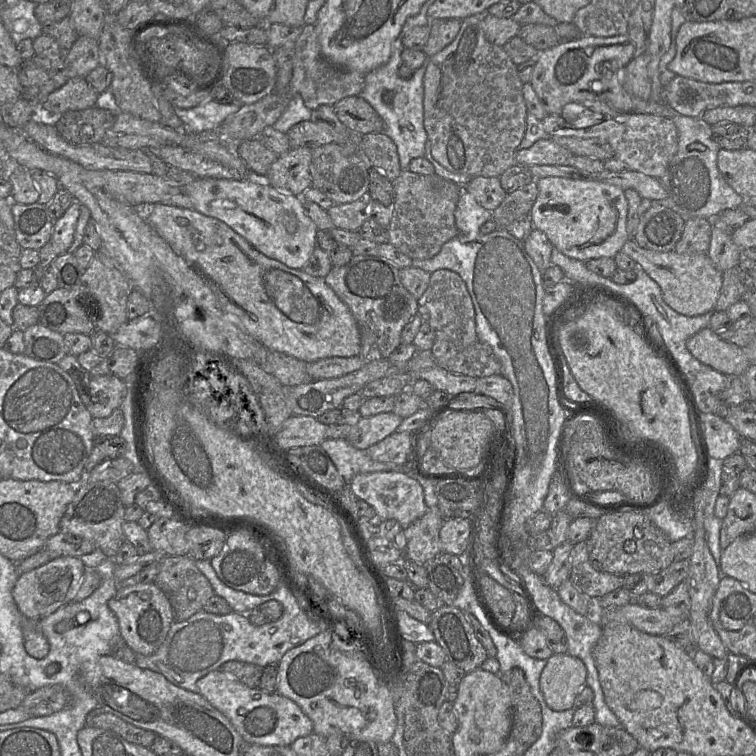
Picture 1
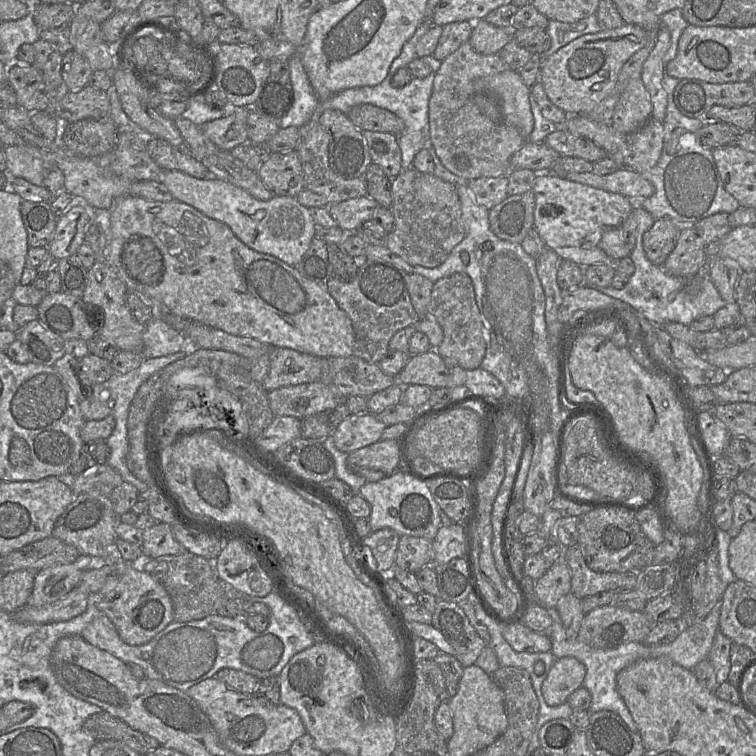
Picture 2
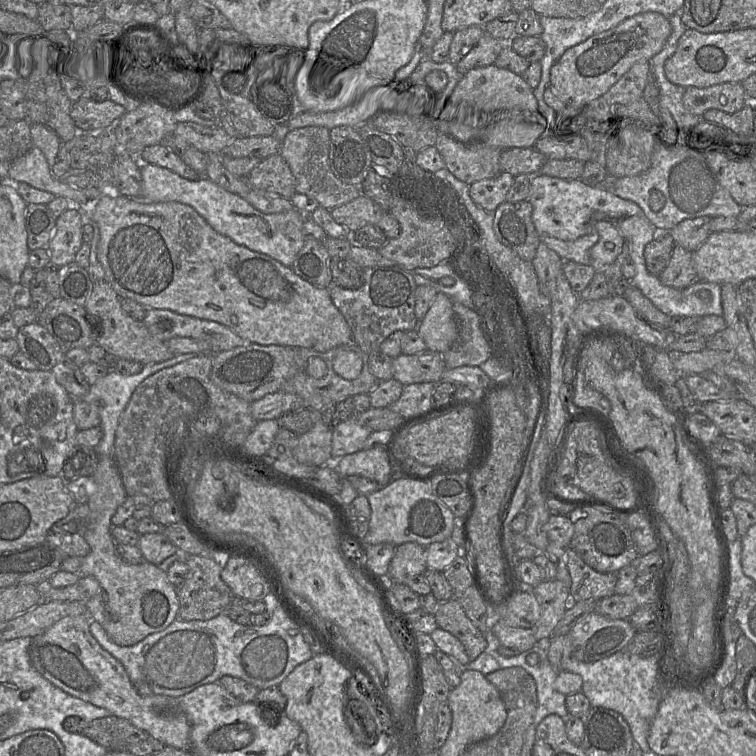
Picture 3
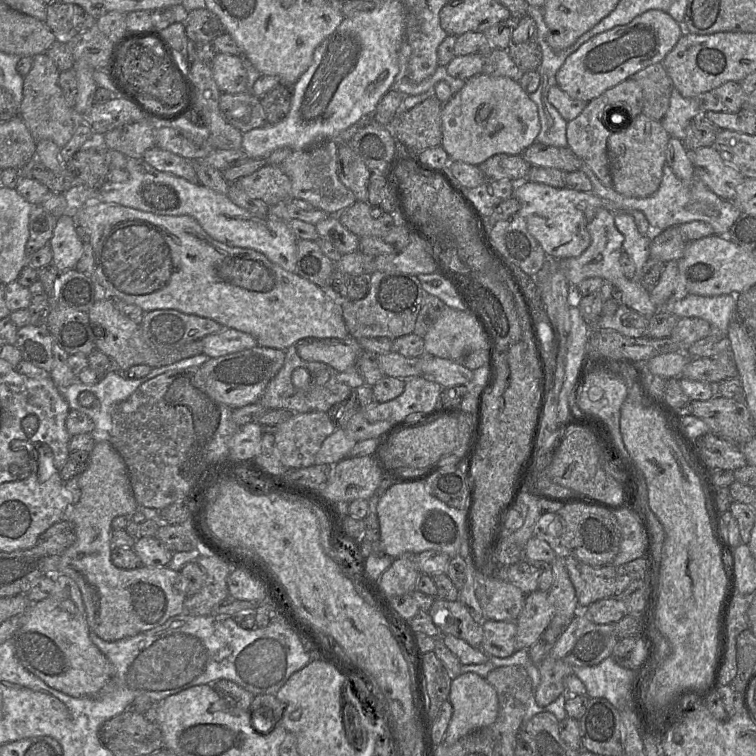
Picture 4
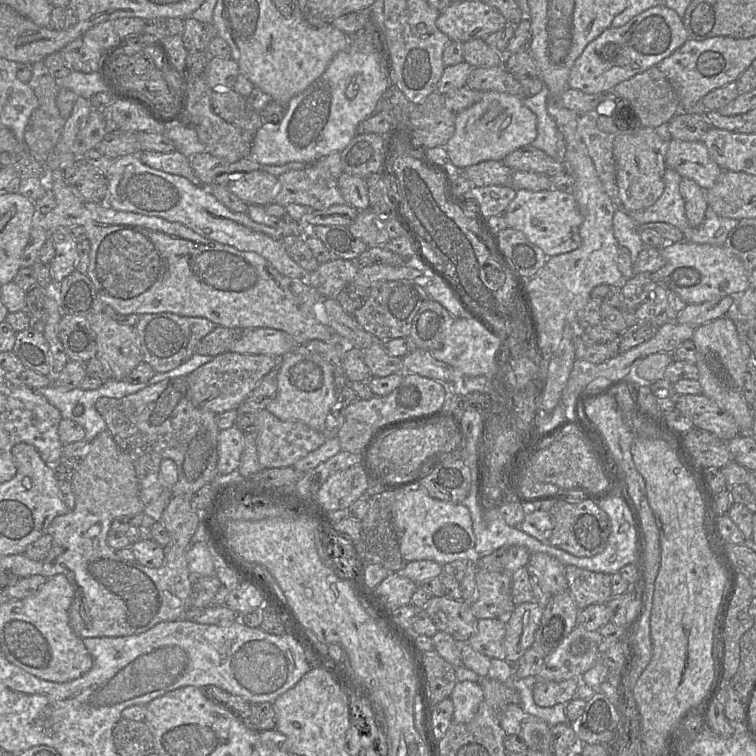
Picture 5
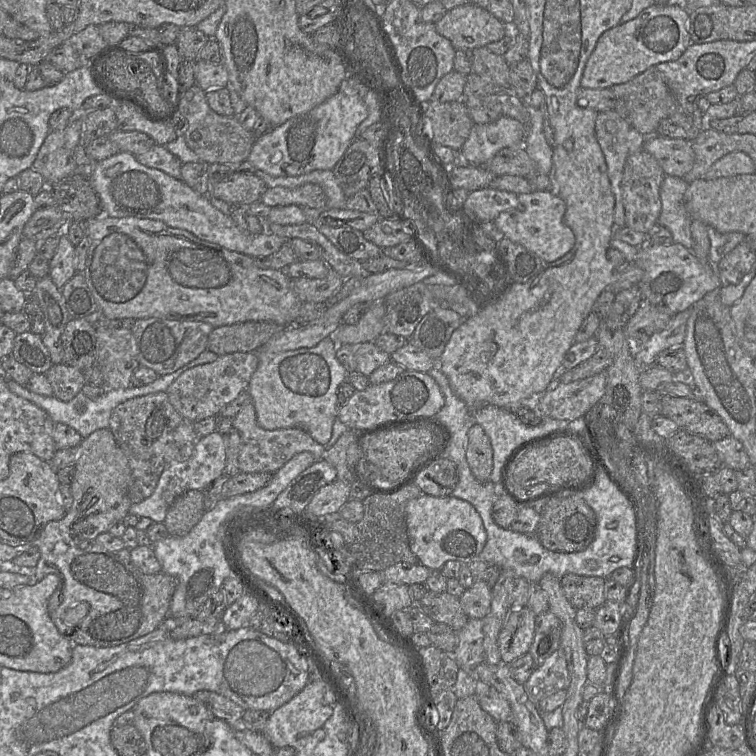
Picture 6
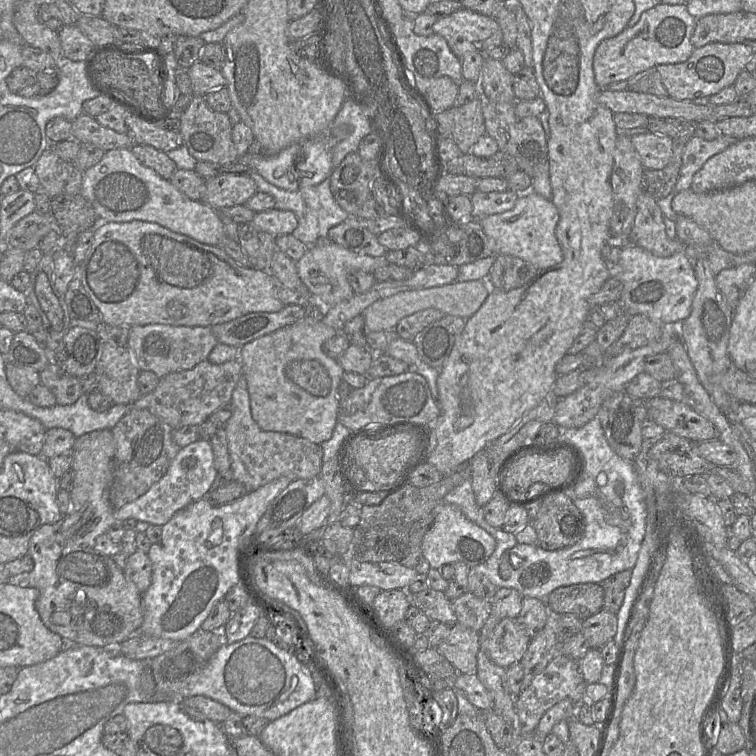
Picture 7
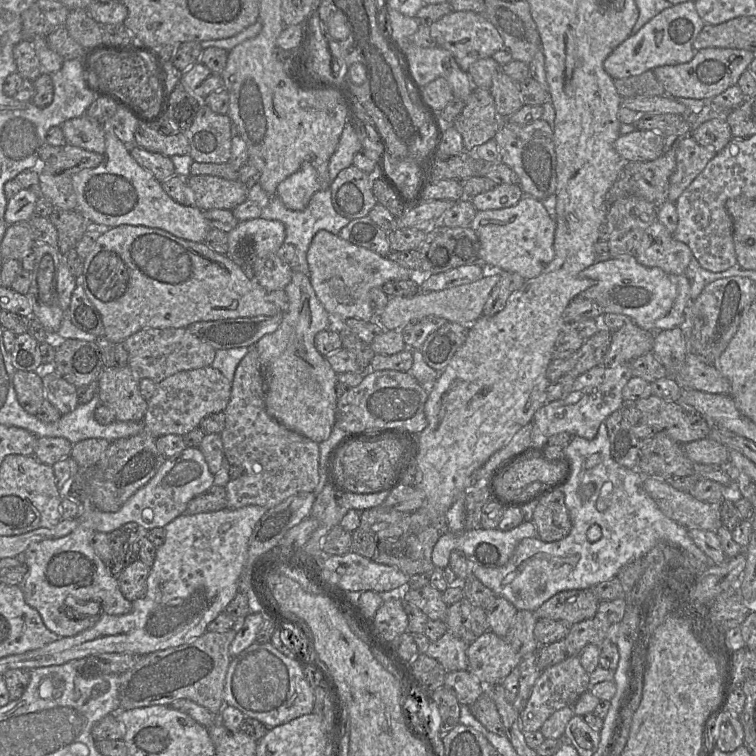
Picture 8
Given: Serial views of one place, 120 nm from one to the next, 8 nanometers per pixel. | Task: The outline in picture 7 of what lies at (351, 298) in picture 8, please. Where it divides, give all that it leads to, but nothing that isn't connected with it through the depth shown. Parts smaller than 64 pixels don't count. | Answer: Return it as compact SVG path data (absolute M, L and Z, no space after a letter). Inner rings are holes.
M318 238L314 246L296 262L297 271L302 282L306 285L314 298L323 306L333 306L337 303L350 299L354 291L348 281L351 270L363 270L373 273L377 268L388 263L384 256L372 257L366 254L359 254L328 238Z

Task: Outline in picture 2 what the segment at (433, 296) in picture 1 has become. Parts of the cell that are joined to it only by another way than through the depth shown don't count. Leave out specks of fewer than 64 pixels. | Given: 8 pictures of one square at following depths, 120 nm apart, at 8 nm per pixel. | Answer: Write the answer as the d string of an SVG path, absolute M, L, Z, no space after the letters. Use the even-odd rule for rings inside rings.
M454 273L434 282L427 312L435 317L443 330L443 340L435 350L446 366L459 365L464 370L479 368L486 352L486 343L470 277L465 273Z

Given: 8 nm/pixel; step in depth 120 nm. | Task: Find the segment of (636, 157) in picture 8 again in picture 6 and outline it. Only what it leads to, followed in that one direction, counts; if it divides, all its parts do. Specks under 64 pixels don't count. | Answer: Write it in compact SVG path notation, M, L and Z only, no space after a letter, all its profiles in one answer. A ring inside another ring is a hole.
M659 135L646 140L643 149L656 158L665 175L683 178L692 169L695 161L691 142Z

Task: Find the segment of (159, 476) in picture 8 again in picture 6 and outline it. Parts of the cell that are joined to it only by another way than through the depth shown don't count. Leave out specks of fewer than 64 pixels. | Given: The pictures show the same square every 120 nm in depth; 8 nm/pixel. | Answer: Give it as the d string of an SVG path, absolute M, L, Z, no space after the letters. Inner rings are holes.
M214 431L201 438L192 456L184 462L171 462L162 472L157 486L150 497L138 504L131 504L129 513L138 517L148 517L156 523L163 523L173 502L189 490L202 491L212 481L224 474L226 466L226 447L223 435Z

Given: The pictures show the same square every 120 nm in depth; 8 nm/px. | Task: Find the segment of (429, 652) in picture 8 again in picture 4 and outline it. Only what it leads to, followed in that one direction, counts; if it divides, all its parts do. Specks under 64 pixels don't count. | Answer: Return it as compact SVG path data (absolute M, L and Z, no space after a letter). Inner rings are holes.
M484 620L481 649L487 654L499 658L511 656L515 651L515 621Z

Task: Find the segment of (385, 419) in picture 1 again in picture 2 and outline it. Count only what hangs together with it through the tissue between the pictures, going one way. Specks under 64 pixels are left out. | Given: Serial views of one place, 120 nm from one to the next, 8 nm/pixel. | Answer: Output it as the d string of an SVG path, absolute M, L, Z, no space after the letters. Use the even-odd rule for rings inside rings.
M370 412L350 414L332 432L338 450L351 453L380 440L386 425Z

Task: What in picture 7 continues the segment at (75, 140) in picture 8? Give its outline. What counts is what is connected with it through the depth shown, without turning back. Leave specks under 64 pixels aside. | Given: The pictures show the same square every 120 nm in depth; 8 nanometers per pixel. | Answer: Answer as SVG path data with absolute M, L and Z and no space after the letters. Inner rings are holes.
M82 113L72 121L71 138L79 143L93 144L105 152L120 148L131 148L128 133L119 133L97 122L95 117Z

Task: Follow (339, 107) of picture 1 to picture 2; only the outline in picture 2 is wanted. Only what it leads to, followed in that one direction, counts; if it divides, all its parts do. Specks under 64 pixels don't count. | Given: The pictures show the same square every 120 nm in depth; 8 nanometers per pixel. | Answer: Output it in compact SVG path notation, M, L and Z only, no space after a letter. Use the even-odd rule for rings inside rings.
M372 104L354 106L346 115L361 131L388 132L398 137L405 128L394 113Z

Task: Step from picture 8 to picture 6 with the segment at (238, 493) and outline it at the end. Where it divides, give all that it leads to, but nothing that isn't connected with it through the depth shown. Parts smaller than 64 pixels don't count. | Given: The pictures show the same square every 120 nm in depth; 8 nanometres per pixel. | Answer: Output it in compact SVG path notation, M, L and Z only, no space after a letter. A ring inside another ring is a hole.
M253 403L246 404L232 421L233 428L241 437L238 467L241 473L275 473L293 456L300 452L310 452L317 460L322 460L325 447L316 442L310 434L302 428L284 428L265 430L257 423L256 411Z

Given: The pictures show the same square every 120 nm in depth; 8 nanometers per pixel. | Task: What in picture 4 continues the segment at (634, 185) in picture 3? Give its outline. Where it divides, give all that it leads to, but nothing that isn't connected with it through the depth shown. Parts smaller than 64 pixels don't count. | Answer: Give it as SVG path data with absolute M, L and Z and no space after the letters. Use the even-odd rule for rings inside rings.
M673 88L669 108L661 123L670 137L684 141L688 124L699 116L700 108L696 100L682 96ZM584 162L580 171L590 179L593 186L592 192L606 203L611 203L617 211L638 210L642 212L651 226L652 233L662 232L673 226L693 221L702 221L712 226L715 235L725 236L742 213L732 201L720 198L699 178L694 177L690 181L678 179L667 163L663 167L663 177L659 189L646 198L627 197L618 193L613 187L604 186Z

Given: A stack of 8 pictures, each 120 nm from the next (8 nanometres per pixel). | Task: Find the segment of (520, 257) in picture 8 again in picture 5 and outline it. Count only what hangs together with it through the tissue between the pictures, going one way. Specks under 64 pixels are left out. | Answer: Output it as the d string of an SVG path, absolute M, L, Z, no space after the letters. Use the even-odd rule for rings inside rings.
M559 189L517 190L515 198L504 211L504 217L508 227L521 231L547 256L571 252L580 247L582 243L579 231L583 217L572 193Z

